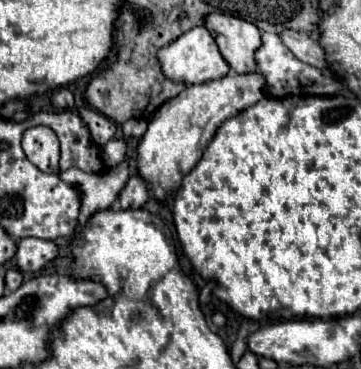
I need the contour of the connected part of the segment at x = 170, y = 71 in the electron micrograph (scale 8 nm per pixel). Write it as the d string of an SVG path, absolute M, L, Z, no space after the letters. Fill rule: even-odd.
M203 26L191 28L189 32L181 34L177 40L159 48L157 50L157 60L159 60L159 66L163 70L163 76L171 82L203 84L203 82L209 82L209 80L217 80L217 78L221 78L229 72L229 64L221 58L213 36Z

